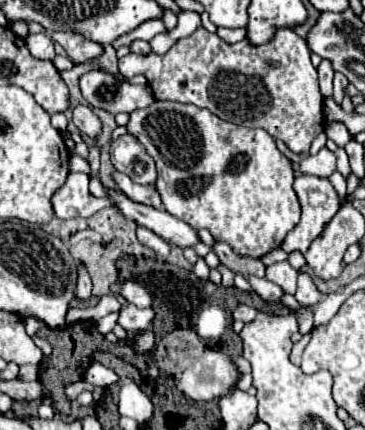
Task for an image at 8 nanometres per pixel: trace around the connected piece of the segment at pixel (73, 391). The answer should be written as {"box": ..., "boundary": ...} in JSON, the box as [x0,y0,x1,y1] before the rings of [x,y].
{"box":[66,380,96,400],"boundary":[[[80,380],[80,382],[76,382],[76,384],[68,384],[68,386],[66,386],[66,394],[68,394],[70,400],[76,400],[76,396],[78,396],[82,390],[94,390],[94,388],[96,388],[94,384],[90,384],[90,382],[86,382],[86,380]]]}

